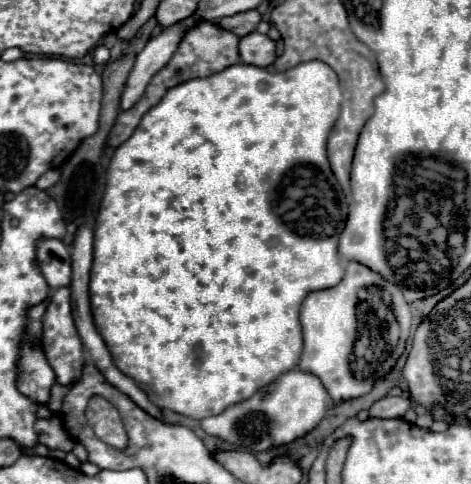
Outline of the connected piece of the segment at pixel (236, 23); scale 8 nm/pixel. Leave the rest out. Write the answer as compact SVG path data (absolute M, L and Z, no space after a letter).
M248 10L248 12L240 12L240 14L234 14L234 16L226 16L226 18L220 18L216 24L224 30L230 30L234 32L236 36L246 36L250 32L256 30L260 22L260 12L258 10Z

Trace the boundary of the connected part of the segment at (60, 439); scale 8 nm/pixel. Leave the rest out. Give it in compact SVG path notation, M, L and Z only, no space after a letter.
M52 416L50 420L36 420L34 432L38 434L38 442L48 448L58 448L64 452L70 452L74 448L74 440L68 436L58 416Z

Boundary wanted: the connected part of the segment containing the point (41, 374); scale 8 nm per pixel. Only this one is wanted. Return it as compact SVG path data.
M38 304L28 312L28 336L22 344L22 358L18 362L18 390L38 404L50 400L50 388L54 384L54 372L44 356L44 350L36 346L42 338L42 316L46 304Z

